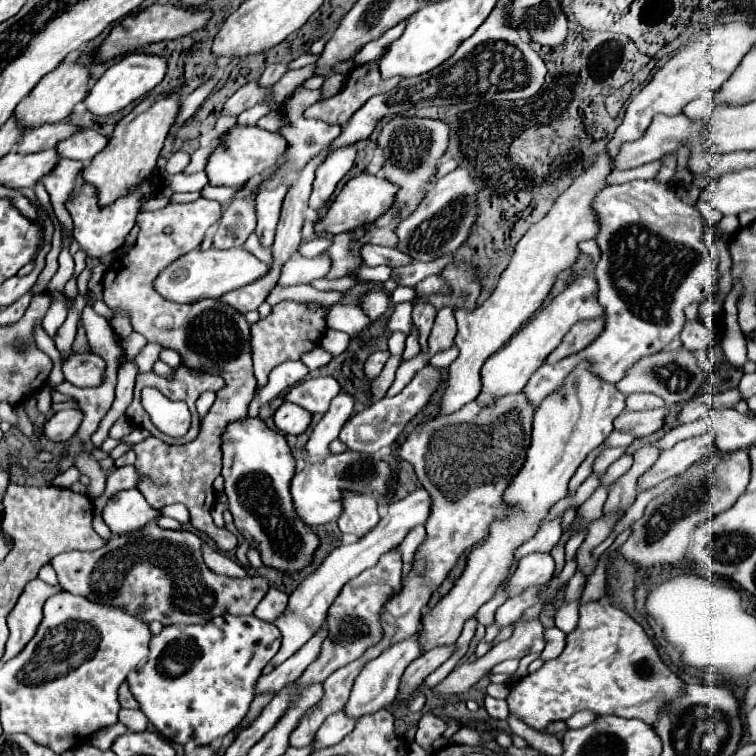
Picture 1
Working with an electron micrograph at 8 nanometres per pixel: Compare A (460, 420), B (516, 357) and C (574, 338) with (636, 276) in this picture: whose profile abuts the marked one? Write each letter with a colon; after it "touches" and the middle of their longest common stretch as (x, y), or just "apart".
A: touches (528, 400)
B: touches (598, 293)
C: touches (582, 348)

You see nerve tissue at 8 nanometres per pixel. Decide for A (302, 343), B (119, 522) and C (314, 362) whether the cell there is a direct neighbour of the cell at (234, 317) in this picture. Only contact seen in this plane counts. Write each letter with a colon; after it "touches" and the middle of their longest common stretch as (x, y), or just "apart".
A: touches (252, 357)
B: touches (145, 499)
C: apart

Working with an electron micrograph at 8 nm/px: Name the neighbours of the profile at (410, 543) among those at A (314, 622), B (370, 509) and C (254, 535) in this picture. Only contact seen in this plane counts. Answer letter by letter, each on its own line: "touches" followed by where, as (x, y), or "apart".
A: touches (410, 530)
B: apart
C: apart

